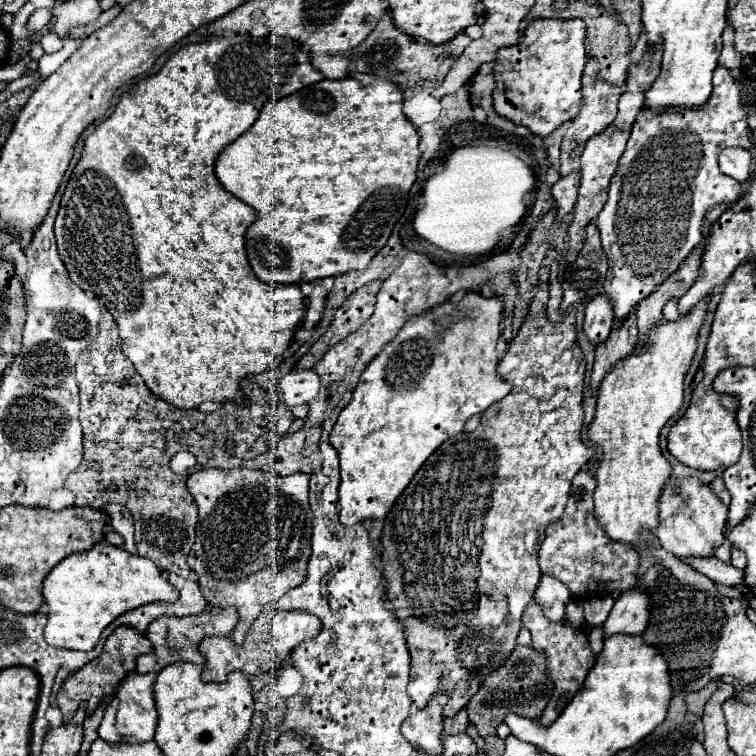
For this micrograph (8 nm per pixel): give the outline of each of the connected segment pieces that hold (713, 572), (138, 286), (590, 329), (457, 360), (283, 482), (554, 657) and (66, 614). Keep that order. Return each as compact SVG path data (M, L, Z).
M688 556L688 558L680 558L680 560L690 564L700 574L712 578L714 582L722 582L722 584L728 584L728 586L738 586L738 584L744 582L744 572L742 570L734 568L732 564L726 564L726 562L718 560L716 556L710 556L710 558Z
M236 34L232 38L216 36L212 40L180 48L174 56L168 58L168 62L162 66L158 74L136 80L136 84L126 94L122 94L116 110L104 122L100 122L94 134L90 134L84 142L82 160L72 170L54 224L60 258L68 268L70 280L82 290L90 290L114 316L122 340L122 352L134 364L148 390L176 408L184 410L198 408L206 400L218 404L224 402L246 404L246 398L240 392L240 382L244 380L244 376L262 374L270 368L276 368L284 360L284 352L304 318L304 294L298 284L266 284L258 280L256 274L252 272L244 250L244 234L248 226L256 220L256 212L240 198L222 188L222 184L214 174L214 162L228 144L232 144L254 124L266 102L294 94L304 86L320 82L322 78L324 76L312 68L308 50L290 38L276 38L276 36L252 38L246 34Z
M604 294L592 298L586 306L586 318L584 318L584 332L590 338L594 346L604 342L608 334L614 328L612 320L612 304L608 304L608 298Z
M476 292L466 294L458 304L444 302L432 310L412 316L400 334L366 366L350 404L340 412L330 444L340 458L340 522L352 526L364 520L380 520L422 468L428 456L448 438L462 432L466 420L484 412L492 402L510 392L510 384L498 374L496 342L502 322L500 298L484 298Z
M208 468L192 474L188 478L188 490L194 496L200 520L196 526L196 542L188 554L188 566L196 572L198 584L204 592L208 606L222 610L234 606L240 614L240 622L234 628L232 640L240 646L246 632L260 616L260 612L280 600L288 590L300 586L306 576L306 566L310 560L310 536L312 536L312 510L308 504L308 474L288 474L276 476L266 470L220 470Z
M532 600L524 614L522 614L522 624L530 630L532 634L532 644L530 648L544 652L546 656L546 674L552 678L554 682L554 694L552 694L552 702L548 702L548 708L542 712L539 724L548 727L560 716L560 708L558 708L558 698L564 696L564 704L568 704L574 694L578 692L578 688L582 686L588 670L594 666L594 652L588 644L588 634L586 632L576 632L572 630L572 624L568 624L568 618L562 618L560 622L552 622L544 616L544 610L540 608L540 604L536 604L536 600Z
M108 542L90 550L66 556L44 580L48 624L44 640L54 648L94 650L102 630L120 614L152 602L176 602L178 590L162 576L162 570L148 558L130 554Z

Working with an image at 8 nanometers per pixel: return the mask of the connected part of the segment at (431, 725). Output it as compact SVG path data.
M442 688L436 690L436 696L422 710L414 710L402 724L402 734L414 748L422 748L428 754L440 754L444 750L442 744L442 708L448 696Z

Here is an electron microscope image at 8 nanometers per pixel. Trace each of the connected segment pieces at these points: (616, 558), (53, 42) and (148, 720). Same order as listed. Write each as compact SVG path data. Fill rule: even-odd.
M580 470L570 488L570 498L564 508L564 514L558 522L552 522L546 530L546 540L540 548L540 568L544 574L550 574L564 582L576 598L588 596L604 596L608 592L626 592L636 584L636 568L640 562L640 554L632 544L614 542L606 536L594 516L594 488L596 478Z
M46 32L44 36L42 36L42 48L44 48L44 52L46 54L51 54L54 52L58 52L60 48L62 48L62 44L64 44L64 40L60 40L58 36L52 36L52 32Z
M133 671L130 676L126 676L126 680L120 684L120 692L114 694L114 698L110 700L104 720L98 728L98 734L102 740L106 740L108 744L122 744L122 740L126 742L150 742L154 738L156 732L156 724L158 724L158 712L156 712L156 702L154 702L154 682L156 682L156 674L138 674Z

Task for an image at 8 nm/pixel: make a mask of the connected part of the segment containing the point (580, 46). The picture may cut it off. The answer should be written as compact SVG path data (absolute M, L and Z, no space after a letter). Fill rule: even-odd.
M534 20L526 28L520 44L498 52L498 64L494 66L496 88L492 94L494 110L542 138L564 122L574 120L584 104L580 82L588 62L584 34L584 20Z

